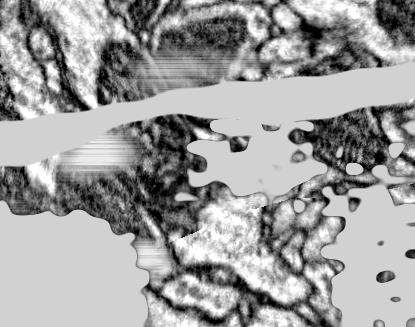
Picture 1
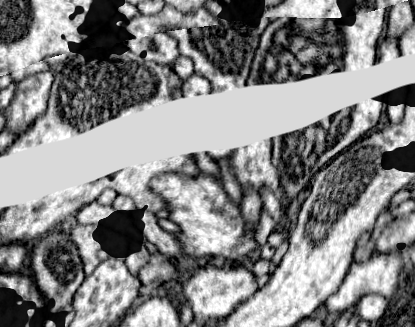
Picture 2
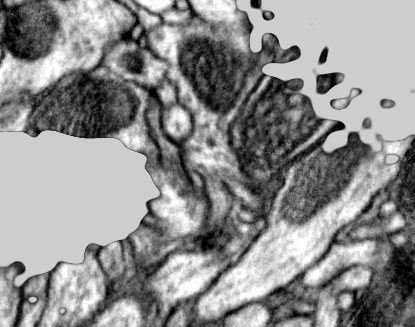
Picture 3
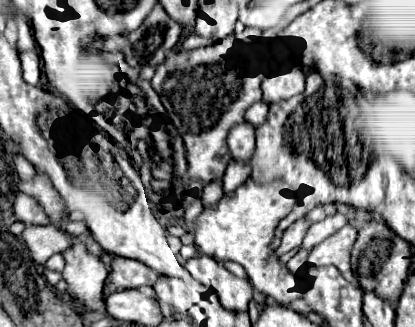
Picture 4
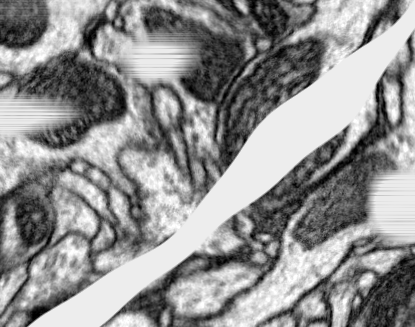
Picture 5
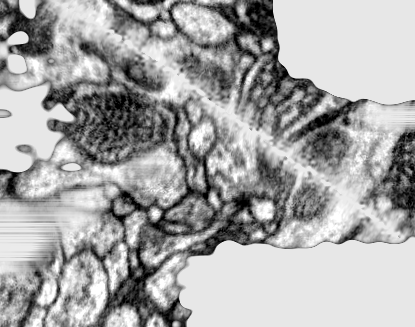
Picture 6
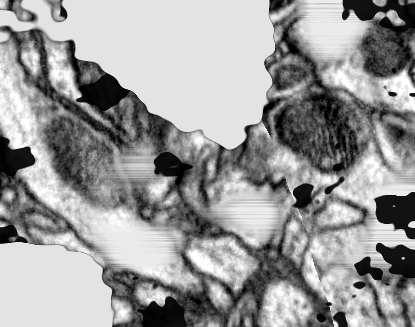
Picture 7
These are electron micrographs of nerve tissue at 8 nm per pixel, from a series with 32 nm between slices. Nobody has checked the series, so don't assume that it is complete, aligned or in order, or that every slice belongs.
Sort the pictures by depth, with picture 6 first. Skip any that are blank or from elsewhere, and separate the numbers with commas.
6, 7, 3, 2, 5, 4, 1

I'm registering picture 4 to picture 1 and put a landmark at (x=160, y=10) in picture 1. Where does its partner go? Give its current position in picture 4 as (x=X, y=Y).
(x=167, y=47)

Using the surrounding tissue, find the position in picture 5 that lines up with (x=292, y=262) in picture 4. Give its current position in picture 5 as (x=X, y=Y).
(x=111, y=232)

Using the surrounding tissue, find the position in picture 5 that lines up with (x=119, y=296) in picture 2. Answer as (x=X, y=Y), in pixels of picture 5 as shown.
(x=70, y=276)

